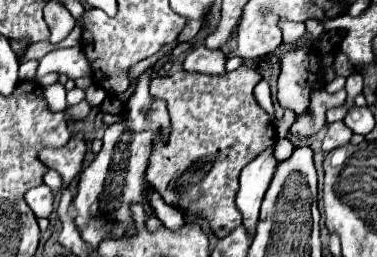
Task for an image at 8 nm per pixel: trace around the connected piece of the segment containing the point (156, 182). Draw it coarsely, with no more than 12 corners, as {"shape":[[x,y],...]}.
{"shape":[[262,75],[154,77],[172,133],[148,183],[206,219],[242,223],[240,171],[276,143]]}

